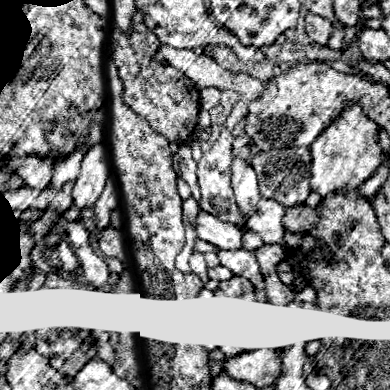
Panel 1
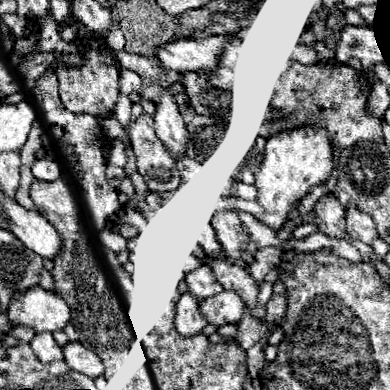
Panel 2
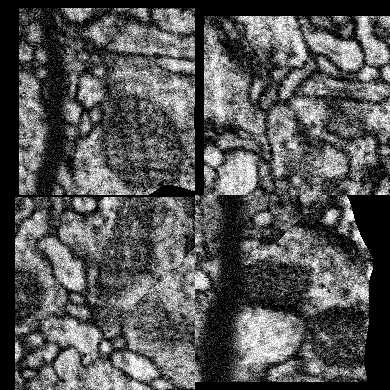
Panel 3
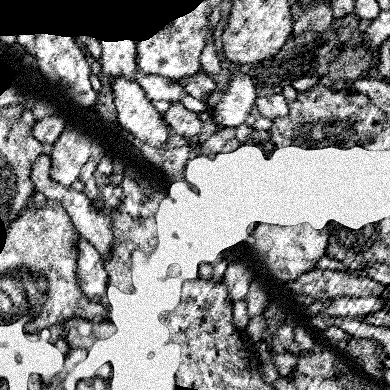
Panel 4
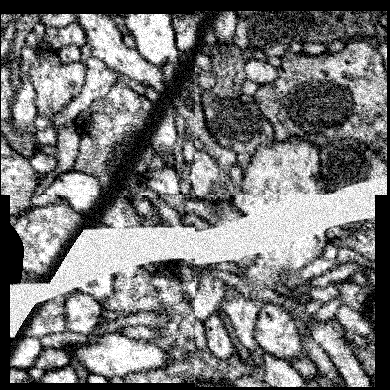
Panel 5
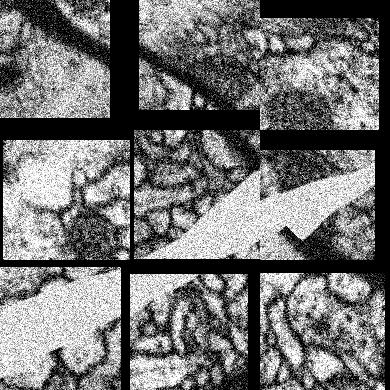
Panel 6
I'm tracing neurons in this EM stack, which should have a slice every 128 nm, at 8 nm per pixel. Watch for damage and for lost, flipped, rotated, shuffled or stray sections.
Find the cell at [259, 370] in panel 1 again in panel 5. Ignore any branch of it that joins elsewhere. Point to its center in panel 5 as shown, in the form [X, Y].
[276, 333]

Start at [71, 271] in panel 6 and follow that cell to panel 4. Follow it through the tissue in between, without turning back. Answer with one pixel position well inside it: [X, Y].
[90, 223]

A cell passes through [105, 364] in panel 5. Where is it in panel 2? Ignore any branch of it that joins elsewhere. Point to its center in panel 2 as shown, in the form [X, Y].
[45, 312]

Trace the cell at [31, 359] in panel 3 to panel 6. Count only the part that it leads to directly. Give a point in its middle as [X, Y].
[62, 383]

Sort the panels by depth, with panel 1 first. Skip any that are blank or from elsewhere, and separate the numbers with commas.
1, 2, 3, 4, 5, 6

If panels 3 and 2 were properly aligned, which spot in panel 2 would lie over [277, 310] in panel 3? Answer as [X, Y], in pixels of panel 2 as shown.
[308, 145]

